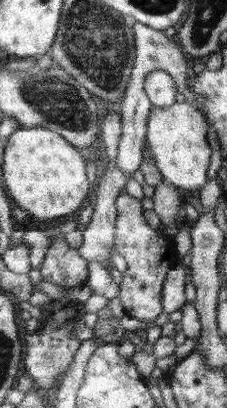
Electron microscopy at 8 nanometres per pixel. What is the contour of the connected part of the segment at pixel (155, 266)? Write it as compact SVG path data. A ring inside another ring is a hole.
M124 191L117 195L115 204L115 248L128 265L128 269L123 273L124 278L119 286L118 296L126 315L141 319L142 322L154 322L163 312L161 291L167 271L181 259L174 253L173 238L157 233L148 226L140 201Z

